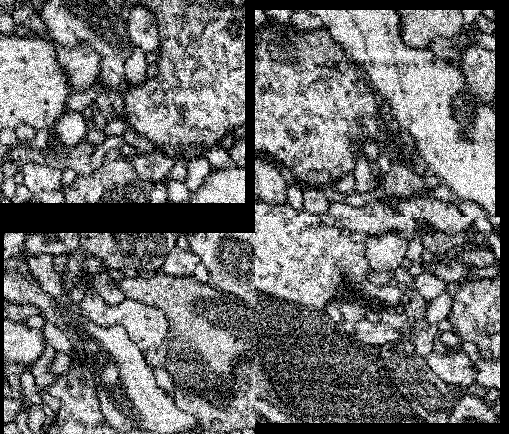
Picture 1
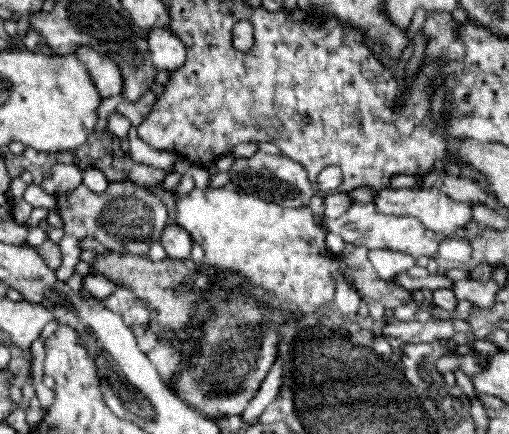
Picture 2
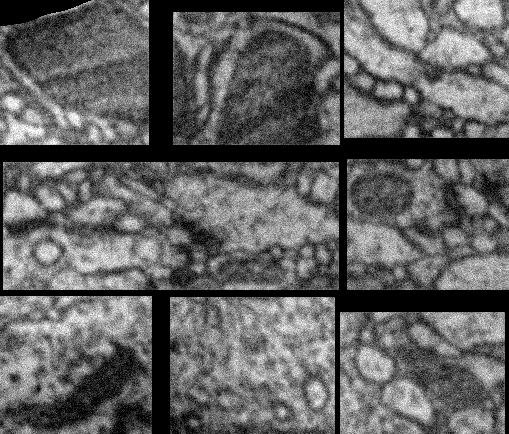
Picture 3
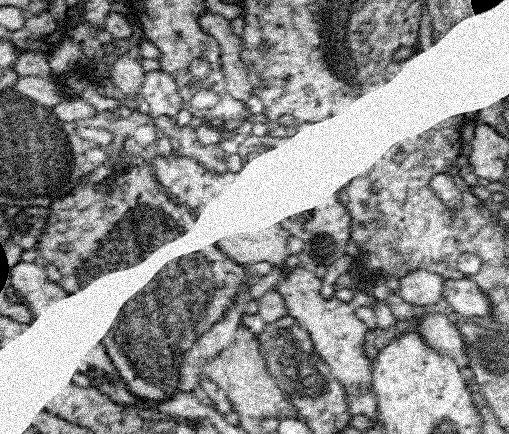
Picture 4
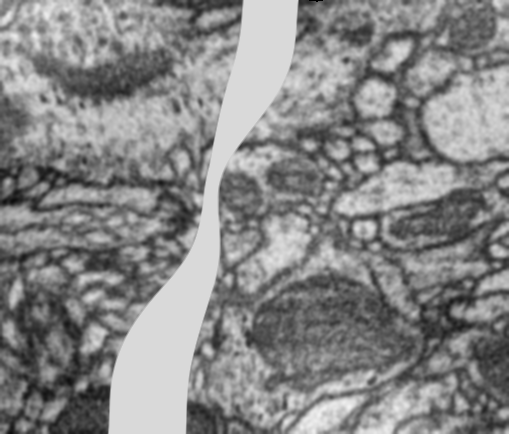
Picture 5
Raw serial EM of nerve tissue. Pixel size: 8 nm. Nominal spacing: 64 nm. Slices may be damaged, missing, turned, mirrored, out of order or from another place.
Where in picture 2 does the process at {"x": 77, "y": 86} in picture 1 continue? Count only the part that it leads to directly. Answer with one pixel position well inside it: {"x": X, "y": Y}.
{"x": 108, "y": 82}

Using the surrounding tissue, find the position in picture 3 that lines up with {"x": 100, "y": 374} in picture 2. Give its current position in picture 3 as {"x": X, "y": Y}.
{"x": 368, "y": 7}

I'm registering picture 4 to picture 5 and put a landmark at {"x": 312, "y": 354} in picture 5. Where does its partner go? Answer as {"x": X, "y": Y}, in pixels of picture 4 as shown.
{"x": 139, "y": 305}

